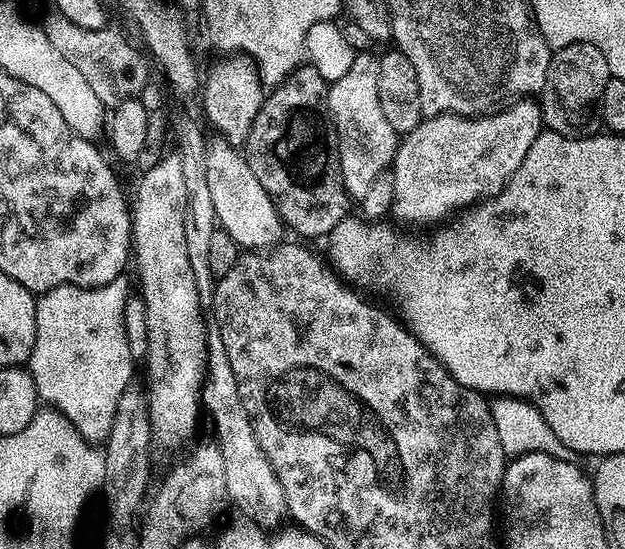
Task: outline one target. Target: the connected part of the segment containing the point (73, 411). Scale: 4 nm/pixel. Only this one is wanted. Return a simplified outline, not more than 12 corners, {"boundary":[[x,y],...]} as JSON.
{"boundary":[[119,277],[34,305],[39,400],[91,445],[132,383]]}

